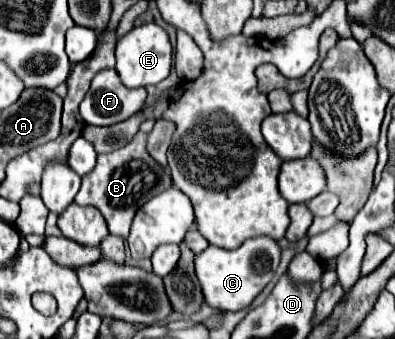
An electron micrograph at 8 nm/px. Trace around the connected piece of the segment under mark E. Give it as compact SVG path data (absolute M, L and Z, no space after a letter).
M142 24L132 28L116 44L116 72L122 78L122 84L128 88L140 88L162 82L170 74L172 66L172 44L164 28L158 24Z

